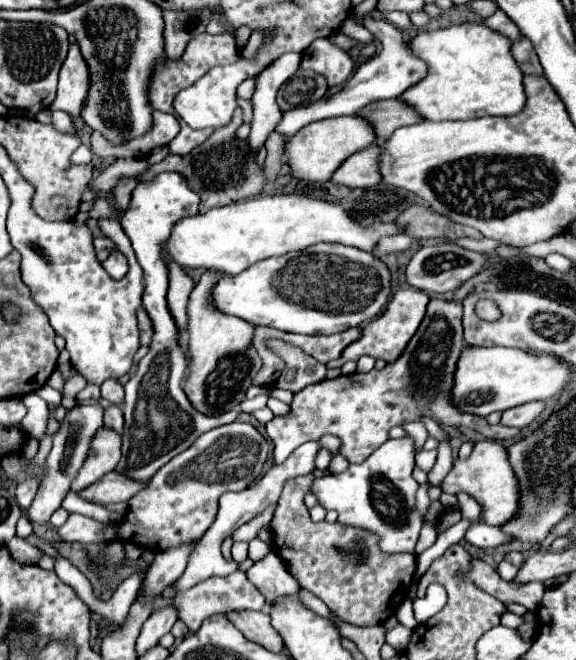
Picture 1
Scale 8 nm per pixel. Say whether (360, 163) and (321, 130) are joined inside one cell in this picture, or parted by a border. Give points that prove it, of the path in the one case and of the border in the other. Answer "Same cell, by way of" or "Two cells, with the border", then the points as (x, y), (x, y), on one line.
Two cells, with the border (331, 180), (334, 173), (341, 168), (342, 163), (348, 157), (354, 156), (354, 153), (362, 152), (364, 149), (378, 143)

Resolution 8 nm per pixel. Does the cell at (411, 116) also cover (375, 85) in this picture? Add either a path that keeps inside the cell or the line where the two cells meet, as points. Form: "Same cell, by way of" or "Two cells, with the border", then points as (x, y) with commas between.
Two cells, with the border (359, 114), (359, 112), (362, 109), (366, 108), (366, 105), (377, 104), (378, 101), (404, 97)

